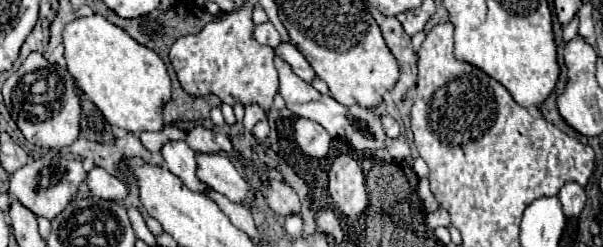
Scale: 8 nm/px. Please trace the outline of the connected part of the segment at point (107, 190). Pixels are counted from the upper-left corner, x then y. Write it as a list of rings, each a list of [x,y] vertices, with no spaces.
[[[93,168],[87,174],[85,184],[89,192],[101,200],[123,200],[127,194],[127,184],[123,184],[117,176],[107,174],[103,168]]]

